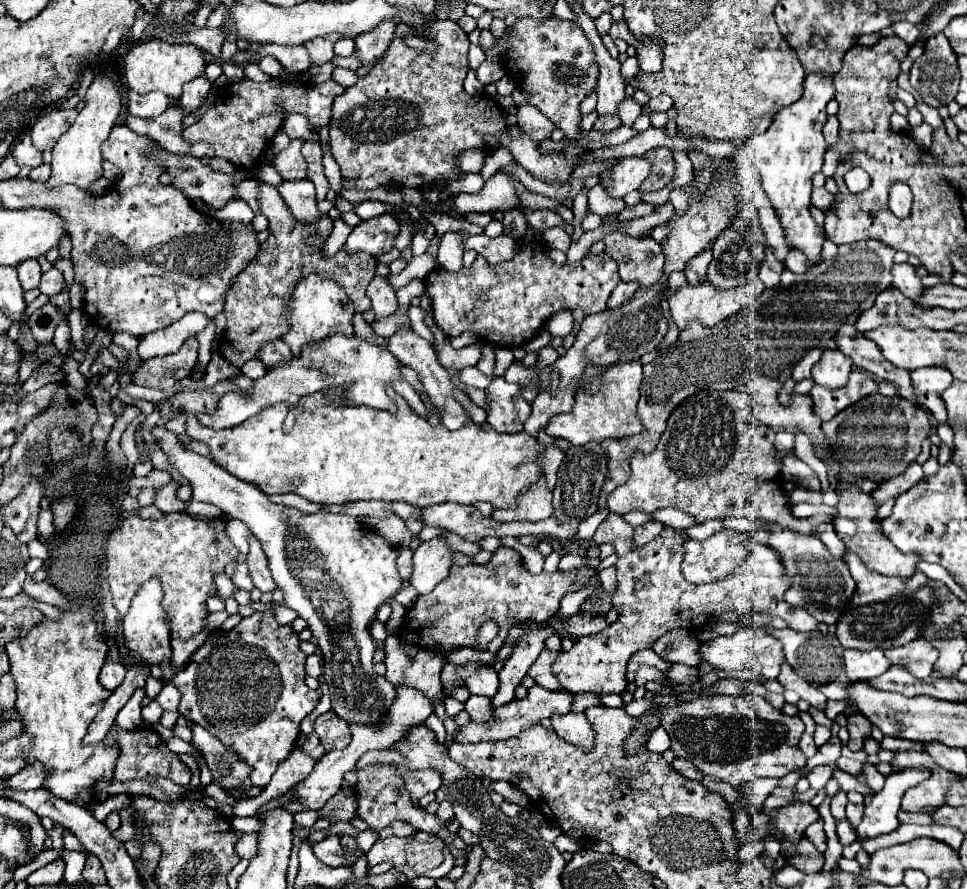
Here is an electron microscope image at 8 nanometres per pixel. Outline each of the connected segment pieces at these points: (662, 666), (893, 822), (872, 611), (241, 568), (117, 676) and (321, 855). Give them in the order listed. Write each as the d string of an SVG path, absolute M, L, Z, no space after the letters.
M644 649L644 651L632 655L632 659L628 663L628 681L634 681L634 675L636 675L638 665L652 665L652 667L656 667L660 671L668 671L672 667L672 663L664 661L662 657L658 657L652 649Z
M926 765L910 767L904 773L896 773L886 777L886 785L880 793L872 797L872 801L866 805L862 823L858 825L858 833L862 837L876 837L882 833L892 833L898 829L898 811L900 811L900 801L904 793L910 787L920 785L932 775L932 769Z
M846 551L846 563L856 581L856 591L840 621L836 623L836 637L846 649L890 649L898 645L906 645L918 637L918 627L922 619L914 619L914 613L928 609L934 603L934 591L926 587L928 577L924 573L916 573L910 579L900 577L884 577L876 571L868 571L858 555Z
M240 563L240 565L236 567L236 573L234 573L232 581L234 581L234 585L236 585L238 589L244 589L244 591L250 591L250 589L254 587L254 585L252 585L252 579L250 579L250 575L248 575L248 567L246 567L244 563Z
M120 657L116 659L104 659L104 665L102 665L102 673L100 673L100 683L104 689L116 689L122 679L124 679L124 673L126 673L126 667L122 663Z
M328 837L328 839L320 841L320 843L310 843L310 845L312 845L314 855L316 855L322 863L326 863L326 865L330 865L330 867L352 867L352 865L364 855L362 851L356 851L356 857L354 857L354 859L348 859L348 857L344 855L346 851L342 849L338 837Z

